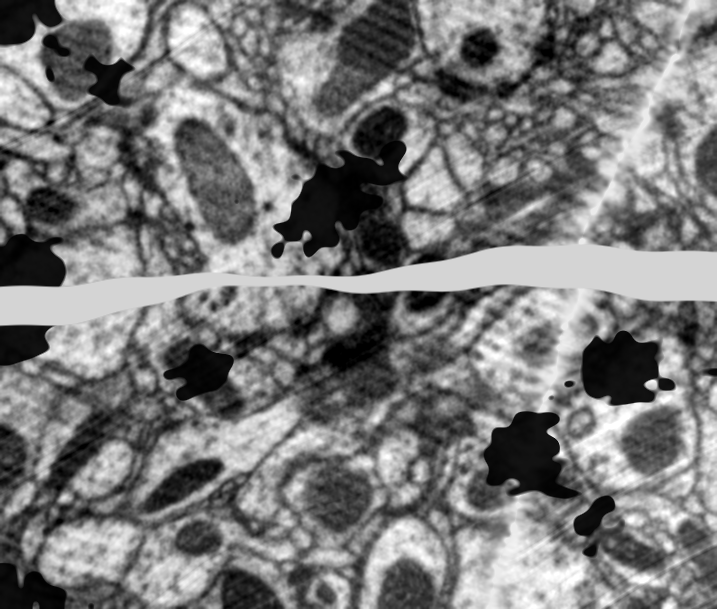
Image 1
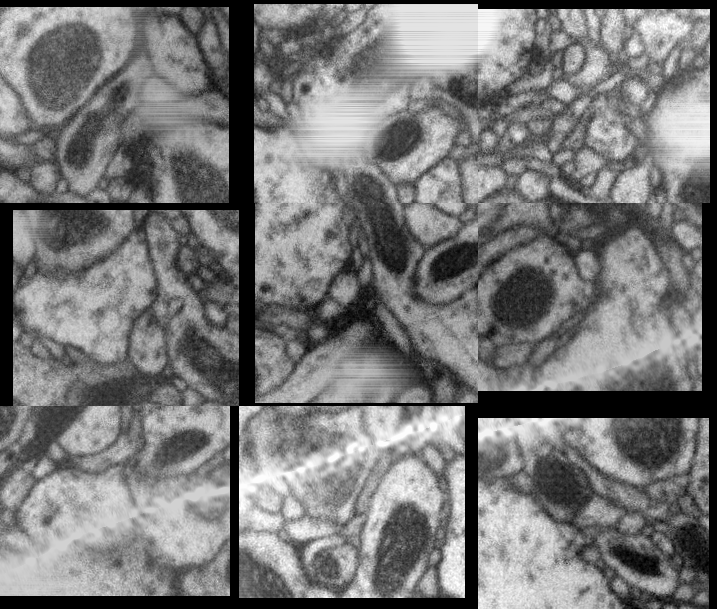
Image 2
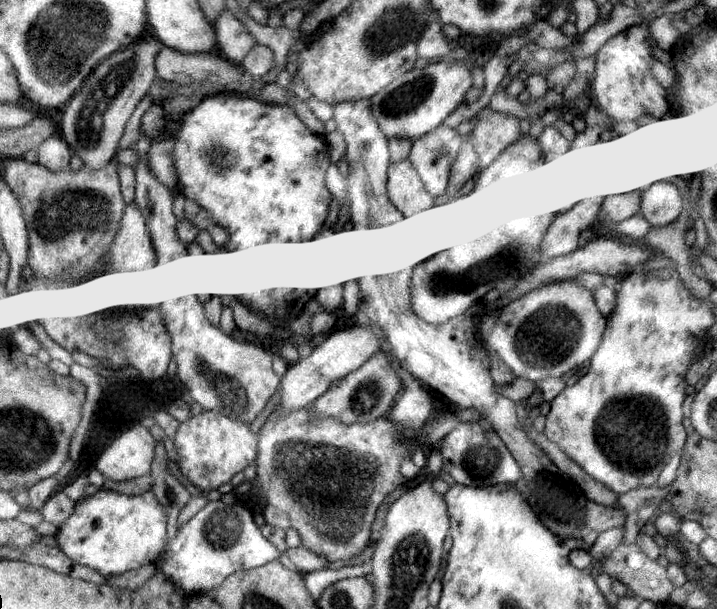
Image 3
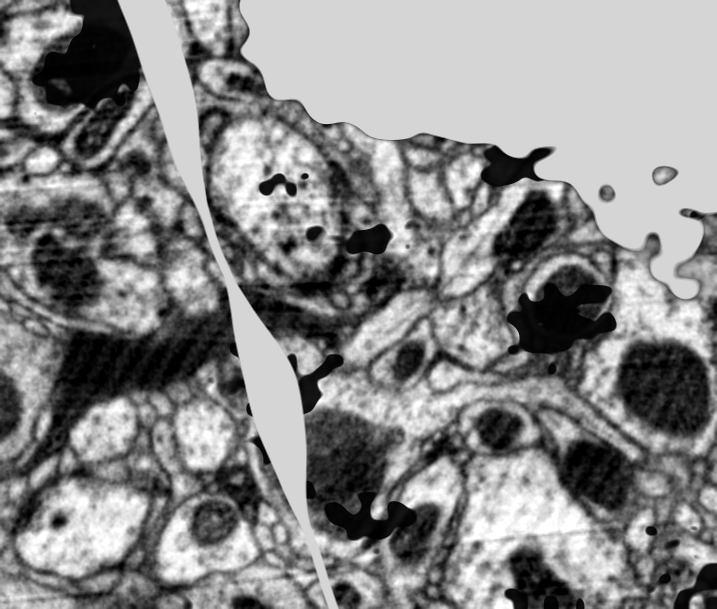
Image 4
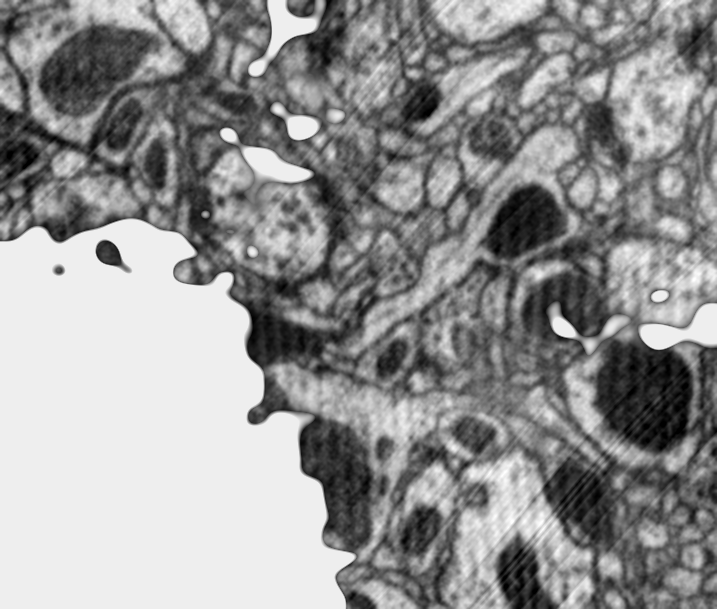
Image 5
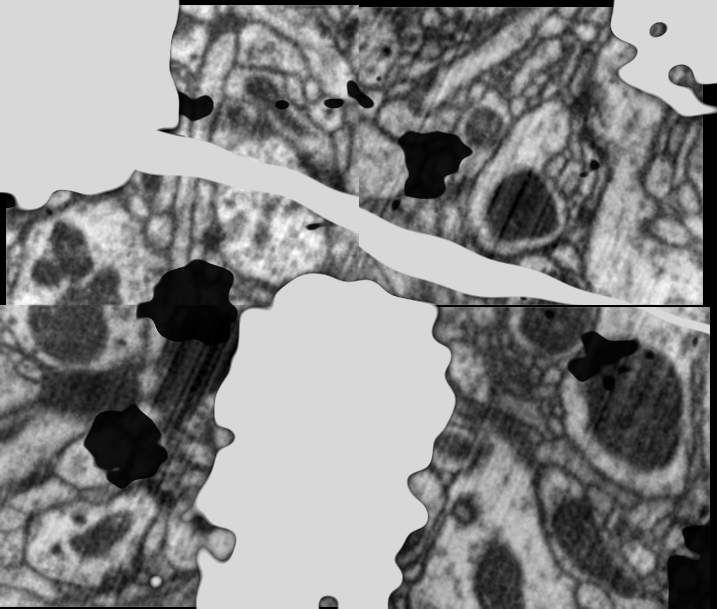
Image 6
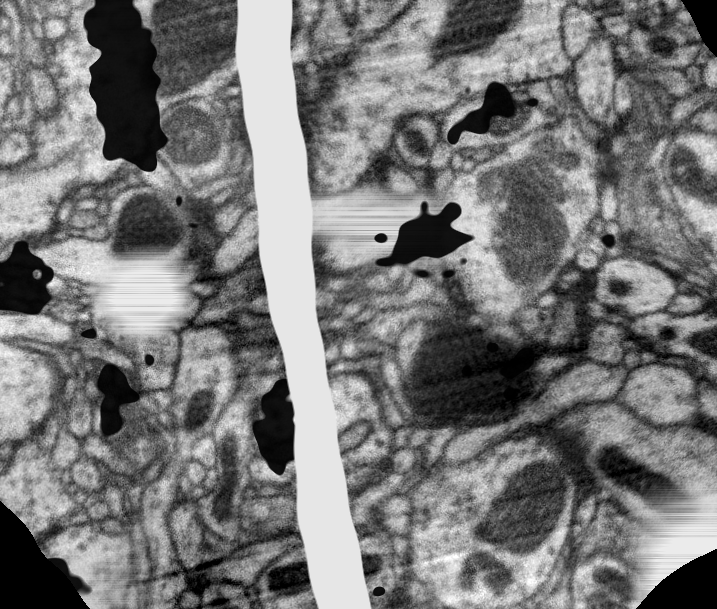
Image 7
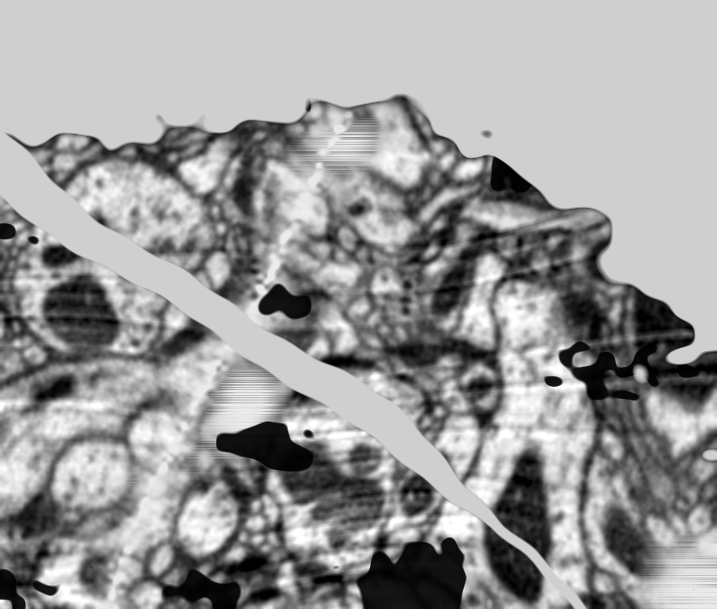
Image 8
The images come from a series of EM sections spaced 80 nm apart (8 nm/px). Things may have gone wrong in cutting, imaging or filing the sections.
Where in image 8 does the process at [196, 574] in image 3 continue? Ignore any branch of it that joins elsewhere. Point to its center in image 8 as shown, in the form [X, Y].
[210, 520]

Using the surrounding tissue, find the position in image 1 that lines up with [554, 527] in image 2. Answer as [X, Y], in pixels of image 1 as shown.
[558, 534]

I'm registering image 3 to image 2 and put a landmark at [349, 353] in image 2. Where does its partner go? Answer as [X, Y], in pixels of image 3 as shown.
[332, 369]

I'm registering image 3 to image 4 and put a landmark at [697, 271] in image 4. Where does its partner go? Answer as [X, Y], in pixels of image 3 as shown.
[693, 307]

